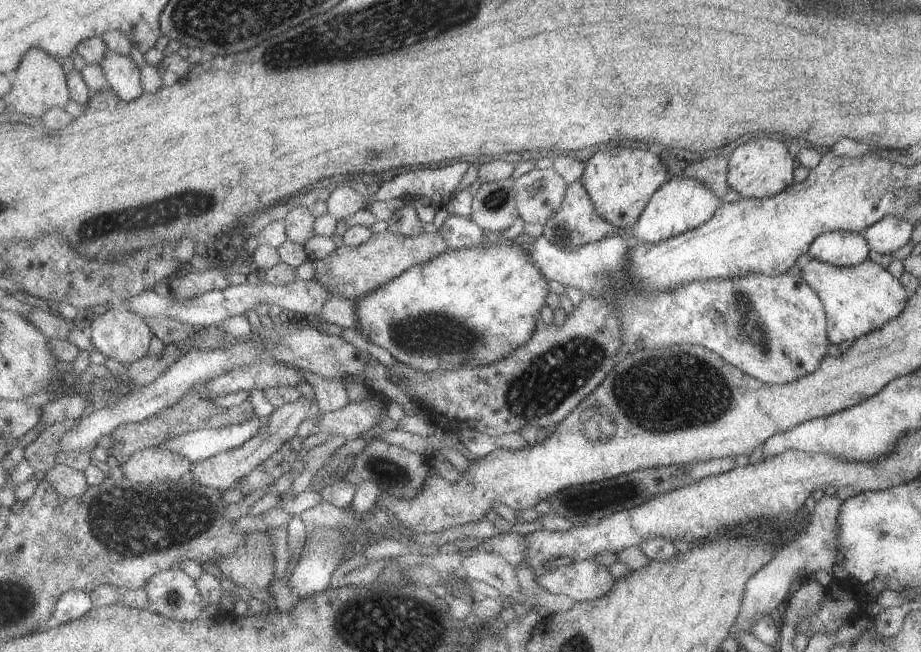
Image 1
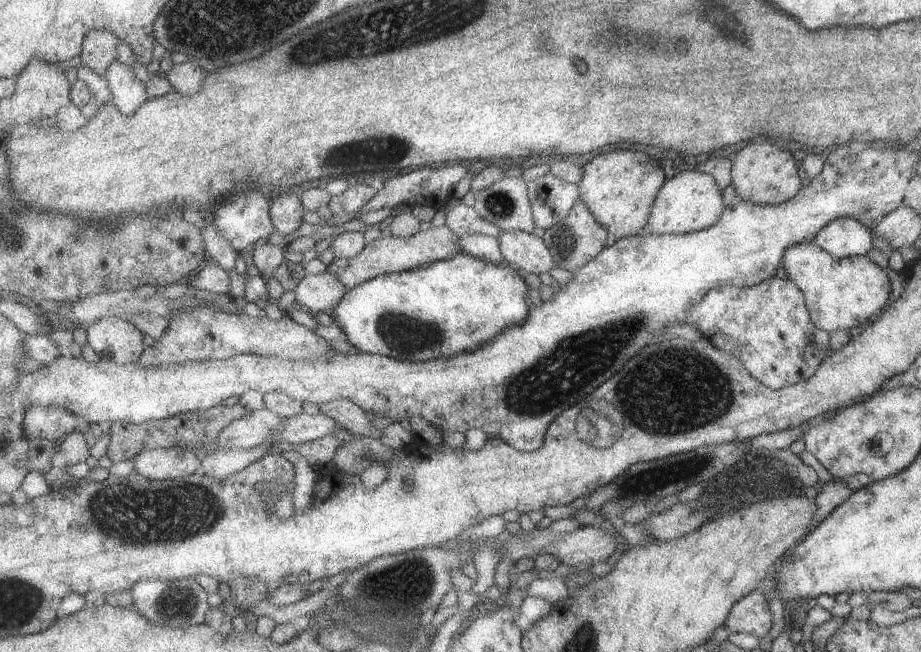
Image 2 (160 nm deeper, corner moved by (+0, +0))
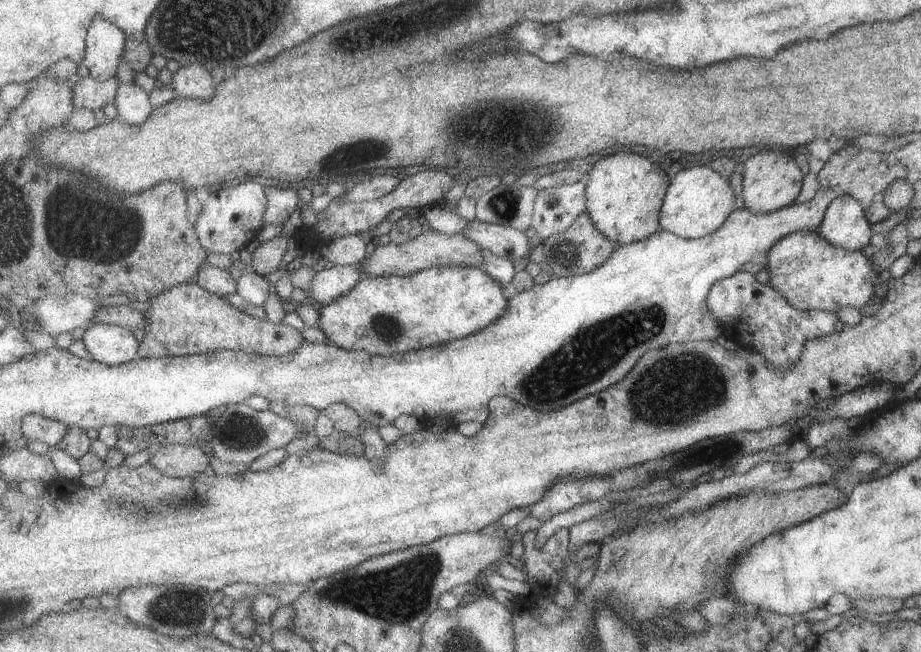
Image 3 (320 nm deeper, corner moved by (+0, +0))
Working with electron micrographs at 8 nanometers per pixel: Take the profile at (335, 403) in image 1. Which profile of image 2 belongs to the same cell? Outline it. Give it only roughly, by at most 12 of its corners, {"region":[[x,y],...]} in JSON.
{"region":[[347,398],[321,404],[320,411],[356,437],[369,422]]}

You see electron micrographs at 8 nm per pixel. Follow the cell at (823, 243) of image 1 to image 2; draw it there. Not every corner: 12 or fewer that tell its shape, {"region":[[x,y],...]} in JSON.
{"region":[[837,218],[813,244],[834,258],[866,256],[873,235],[853,218]]}

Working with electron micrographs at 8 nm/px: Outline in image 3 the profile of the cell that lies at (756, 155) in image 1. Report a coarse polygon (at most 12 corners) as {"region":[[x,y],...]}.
{"region":[[774,148],[743,164],[740,204],[751,213],[794,204],[804,178]]}

